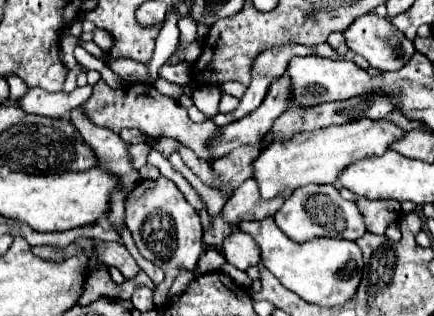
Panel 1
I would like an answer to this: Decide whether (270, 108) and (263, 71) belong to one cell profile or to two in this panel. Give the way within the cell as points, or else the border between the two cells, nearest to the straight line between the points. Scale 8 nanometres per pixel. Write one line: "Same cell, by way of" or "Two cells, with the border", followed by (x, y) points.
Two cells, with the border (221, 127), (227, 126), (254, 112), (264, 101), (273, 81), (279, 80), (285, 75)

